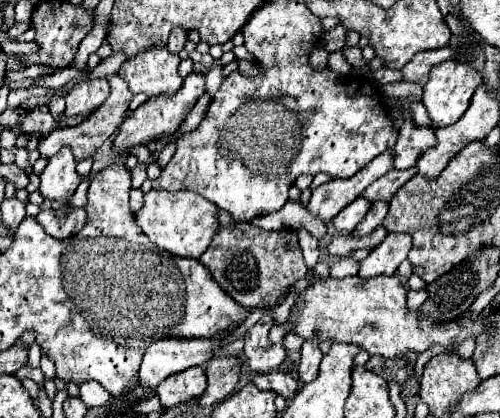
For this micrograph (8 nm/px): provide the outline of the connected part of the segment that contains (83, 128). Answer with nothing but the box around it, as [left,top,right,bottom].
[39,74,133,162]

